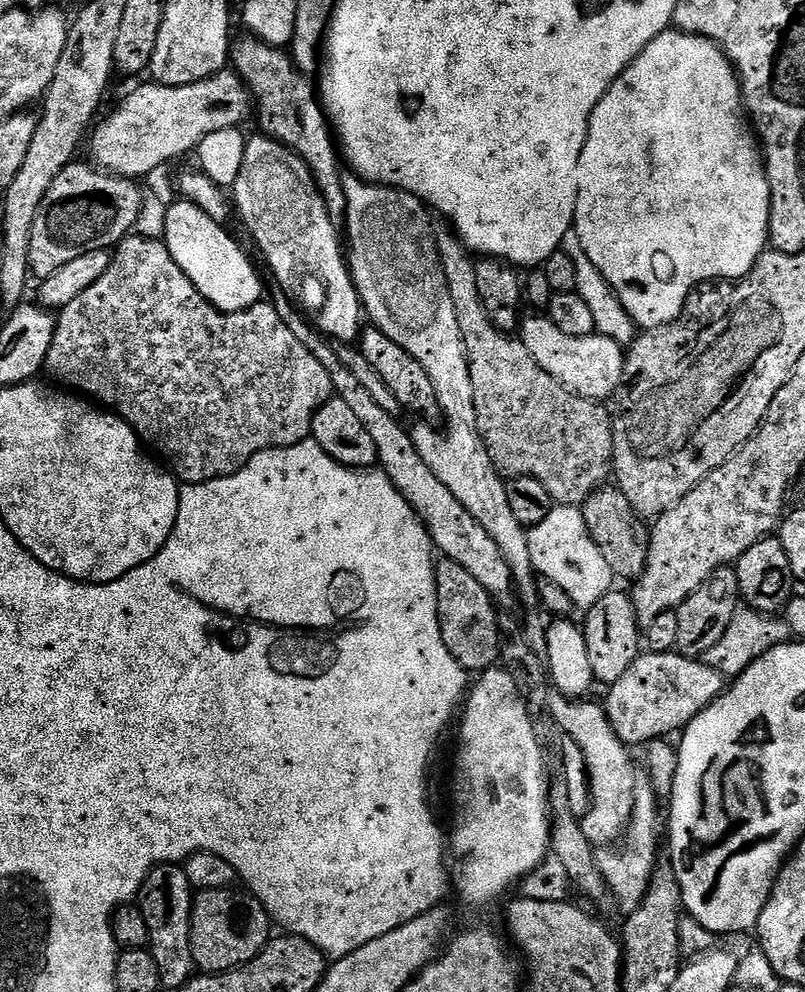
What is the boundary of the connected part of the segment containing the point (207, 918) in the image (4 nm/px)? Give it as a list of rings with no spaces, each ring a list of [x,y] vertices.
[[[219,888],[195,893],[192,901],[192,963],[205,973],[229,972],[241,964],[249,964],[270,943],[268,911],[259,900],[236,891]]]

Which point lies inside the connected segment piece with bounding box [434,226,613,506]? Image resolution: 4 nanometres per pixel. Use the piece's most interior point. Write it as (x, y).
(531, 426)

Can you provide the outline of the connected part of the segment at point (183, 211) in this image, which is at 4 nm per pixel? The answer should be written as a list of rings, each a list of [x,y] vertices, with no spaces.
[[[180,198],[167,205],[163,241],[173,262],[203,297],[220,312],[241,312],[261,303],[264,284],[256,277],[255,266],[226,229],[224,224],[214,222],[214,218],[198,210],[198,206]]]

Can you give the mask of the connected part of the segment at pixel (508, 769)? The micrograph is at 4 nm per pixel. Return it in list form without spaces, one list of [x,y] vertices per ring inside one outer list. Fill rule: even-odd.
[[[493,666],[479,673],[477,680],[480,681],[471,685],[458,716],[460,737],[456,740],[456,765],[452,768],[452,833],[449,831],[446,836],[451,887],[456,887],[461,902],[472,908],[494,903],[512,883],[513,887],[530,875],[550,852],[550,802],[533,717],[503,667]]]

